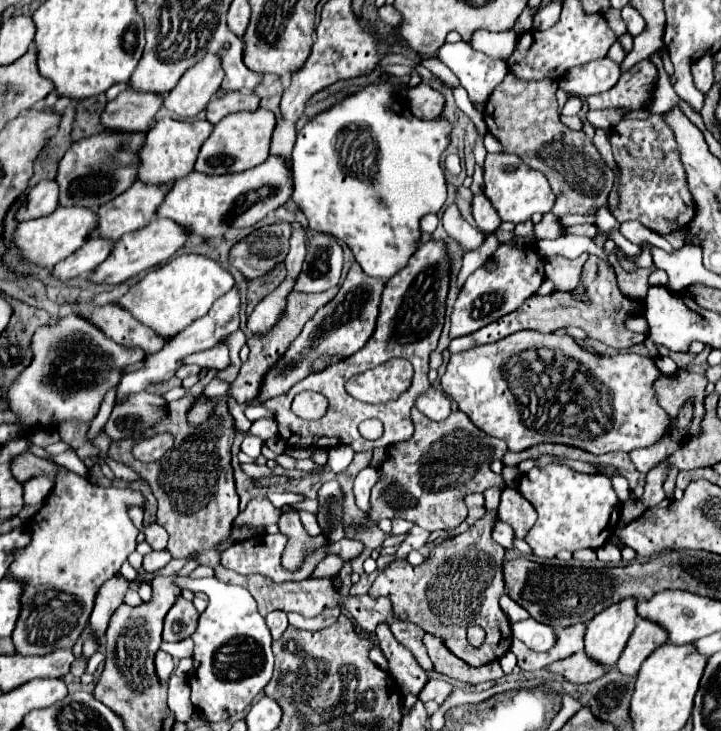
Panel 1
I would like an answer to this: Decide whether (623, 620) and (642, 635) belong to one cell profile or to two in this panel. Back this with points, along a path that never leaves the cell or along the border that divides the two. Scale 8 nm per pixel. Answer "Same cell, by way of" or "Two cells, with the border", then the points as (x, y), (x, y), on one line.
Two cells, with the border (615, 666), (637, 625), (638, 619)

